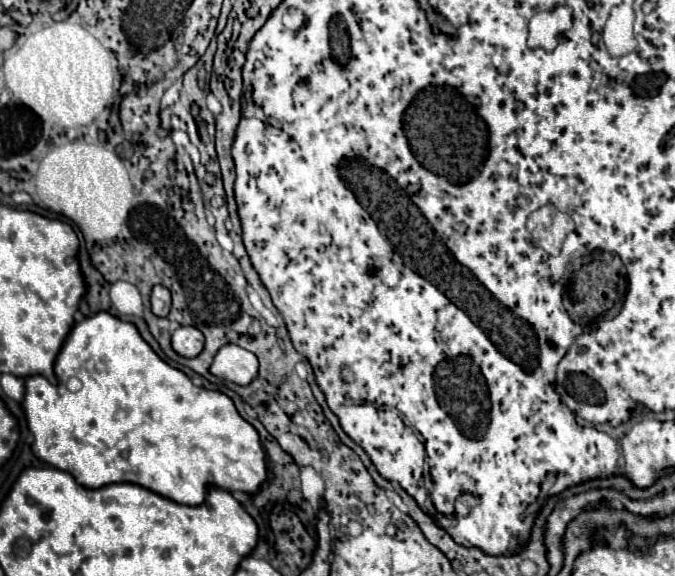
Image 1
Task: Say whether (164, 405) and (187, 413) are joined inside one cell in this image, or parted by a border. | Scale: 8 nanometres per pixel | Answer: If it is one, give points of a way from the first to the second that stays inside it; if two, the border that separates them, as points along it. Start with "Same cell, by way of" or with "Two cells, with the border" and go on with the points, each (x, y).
Same cell, by way of (176, 409)

